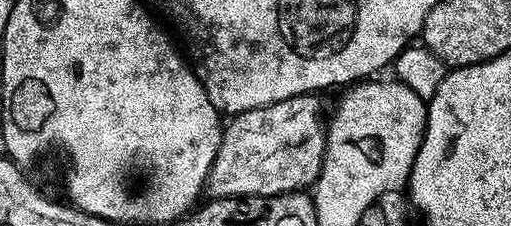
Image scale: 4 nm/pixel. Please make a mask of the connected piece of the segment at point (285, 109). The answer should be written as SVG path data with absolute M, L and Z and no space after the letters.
M315 94L290 97L274 105L250 109L233 115L224 127L224 136L212 174L208 176L206 195L214 199L243 199L245 195L288 195L291 191L303 192L315 184L324 164L326 123L320 120L320 103Z

